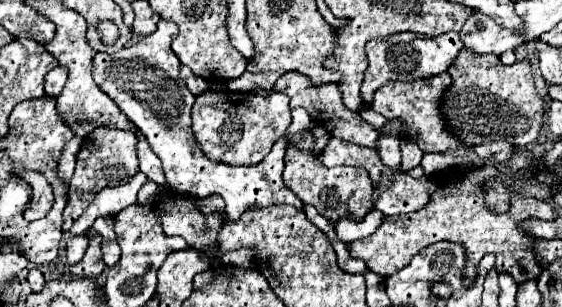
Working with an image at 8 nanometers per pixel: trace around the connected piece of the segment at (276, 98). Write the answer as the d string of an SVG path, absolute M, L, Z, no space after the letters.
M204 92L192 108L192 132L204 156L228 166L254 166L272 150L274 142L290 126L290 106L286 94L272 92L262 98L252 92Z

